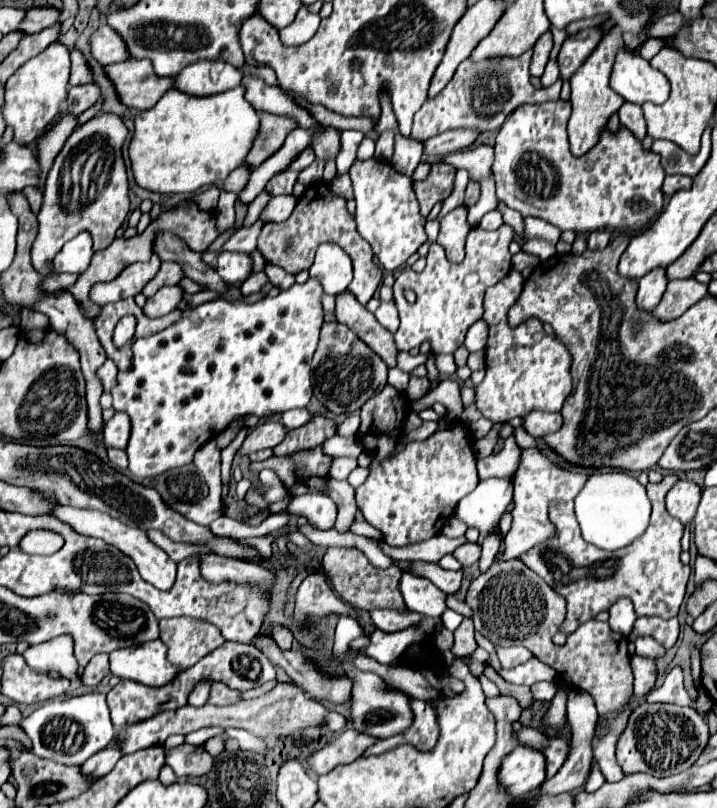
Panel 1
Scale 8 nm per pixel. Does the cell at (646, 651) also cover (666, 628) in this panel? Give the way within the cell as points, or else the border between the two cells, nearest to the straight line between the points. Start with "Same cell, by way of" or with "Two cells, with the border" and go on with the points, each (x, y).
Two cells, with the border (631, 639), (637, 638), (638, 636), (649, 636), (652, 637), (655, 641), (657, 641), (658, 644), (661, 644), (662, 648), (665, 648), (666, 650)

